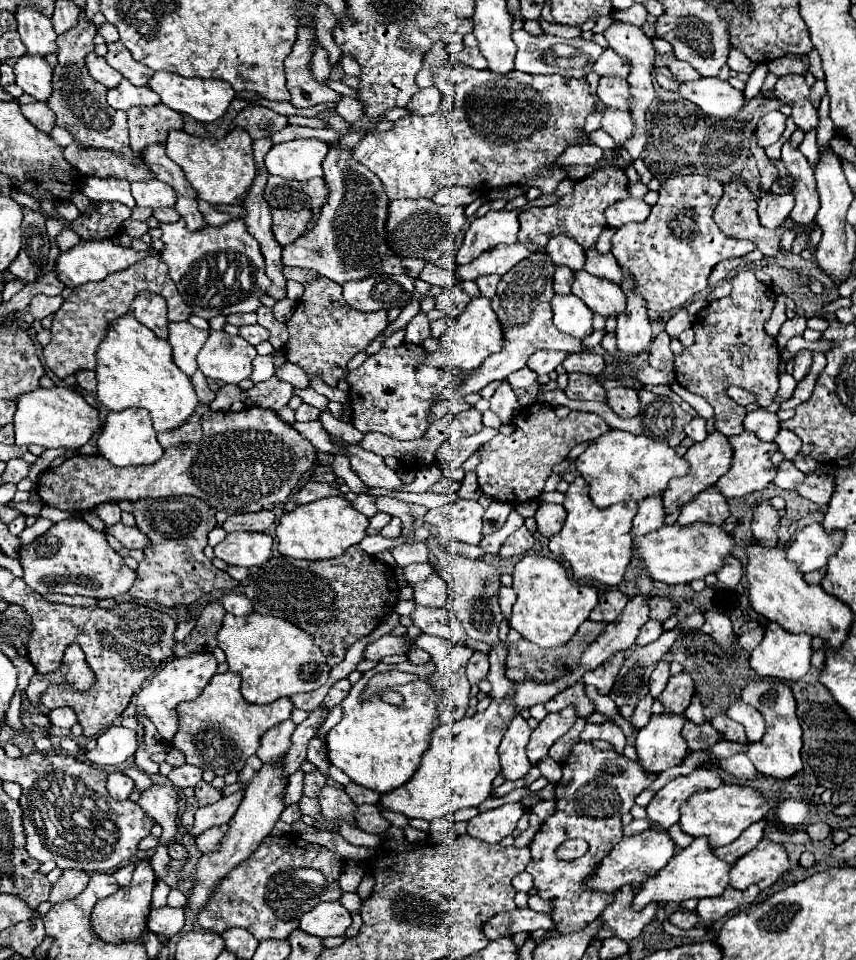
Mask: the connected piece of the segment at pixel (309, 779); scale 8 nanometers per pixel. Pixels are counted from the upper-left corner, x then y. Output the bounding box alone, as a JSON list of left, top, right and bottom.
[304,769,326,797]

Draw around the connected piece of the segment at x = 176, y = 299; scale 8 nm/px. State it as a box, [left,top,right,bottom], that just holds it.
[44,255,192,379]

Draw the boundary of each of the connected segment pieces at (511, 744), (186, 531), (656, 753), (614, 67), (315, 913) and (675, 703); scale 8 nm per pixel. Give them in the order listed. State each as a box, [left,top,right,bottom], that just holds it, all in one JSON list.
[[498,713,532,779],[130,495,238,607],[636,713,688,773],[594,49,630,79],[300,901,352,939],[660,671,694,711]]

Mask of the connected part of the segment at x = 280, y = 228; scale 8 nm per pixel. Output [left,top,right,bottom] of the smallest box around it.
[272,209,312,245]

